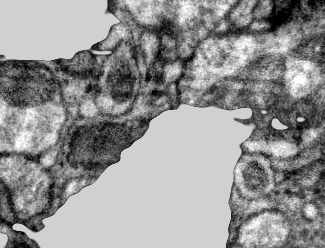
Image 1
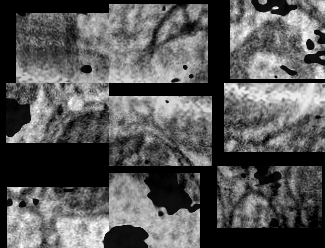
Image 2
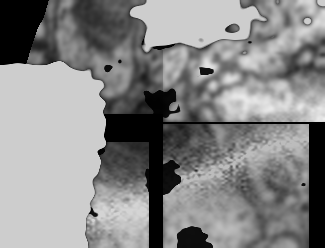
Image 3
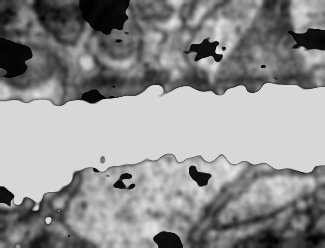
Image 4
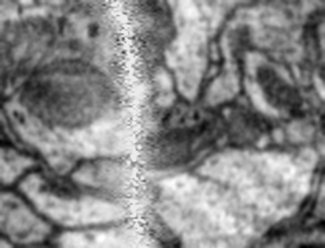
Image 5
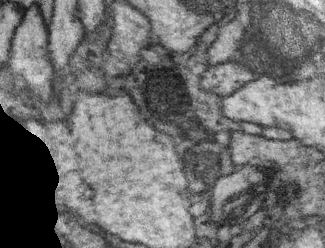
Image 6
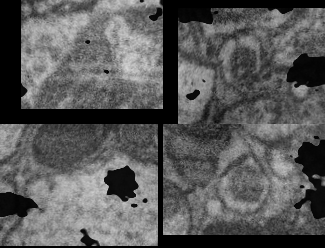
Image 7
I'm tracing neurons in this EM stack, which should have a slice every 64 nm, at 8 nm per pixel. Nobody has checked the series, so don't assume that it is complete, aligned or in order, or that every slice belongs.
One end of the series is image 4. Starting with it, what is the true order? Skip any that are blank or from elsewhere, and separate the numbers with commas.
4, 7, 1, 2, 3, 6, 5

